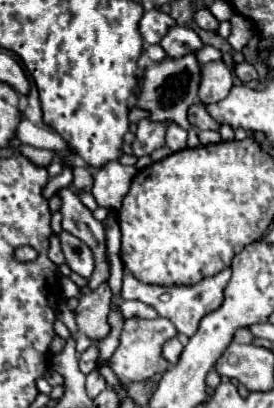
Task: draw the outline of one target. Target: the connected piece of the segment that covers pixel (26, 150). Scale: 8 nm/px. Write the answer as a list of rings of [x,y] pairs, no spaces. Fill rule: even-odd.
[[[19,146],[19,152],[25,154],[27,158],[31,158],[31,162],[35,162],[37,166],[47,166],[55,158],[55,152],[33,148],[33,146]]]

